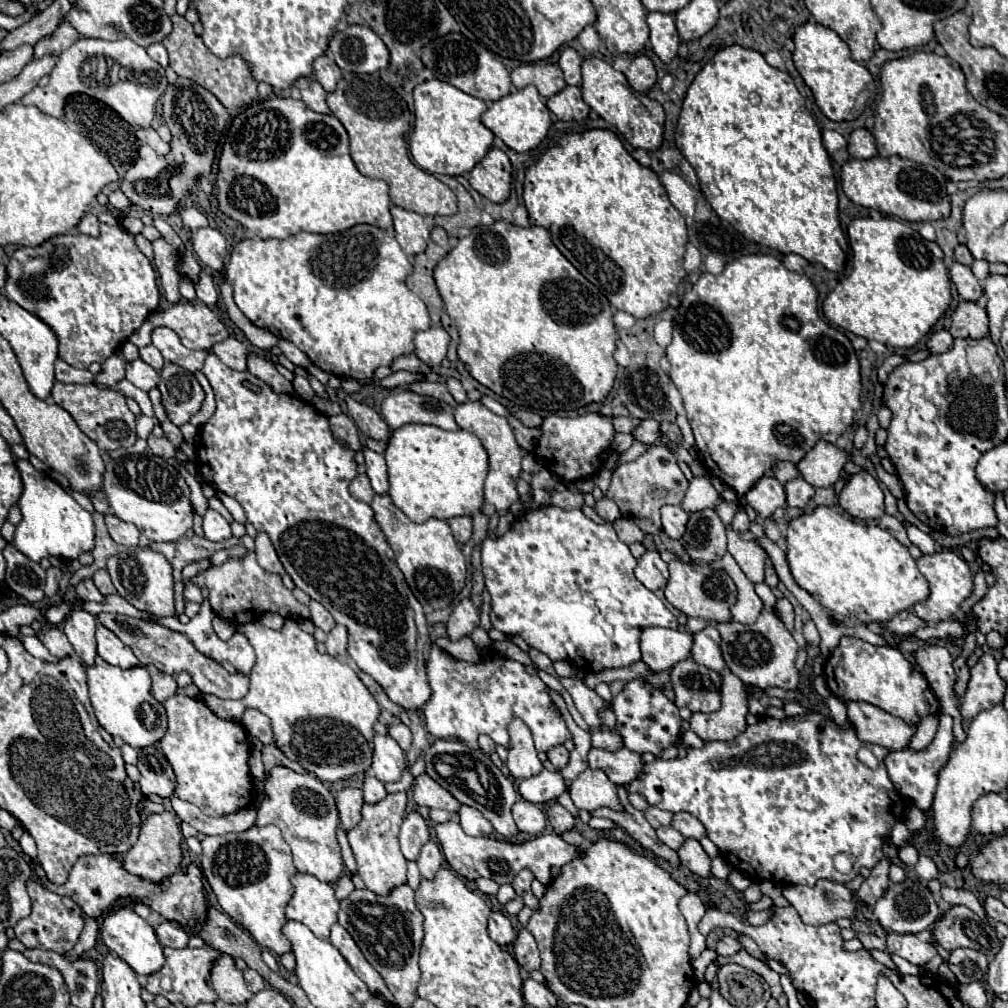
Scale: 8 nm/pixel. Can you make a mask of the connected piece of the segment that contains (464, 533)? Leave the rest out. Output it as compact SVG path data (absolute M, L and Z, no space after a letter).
M457 516L447 520L447 524L453 530L453 536L459 544L467 544L471 538L471 516Z

